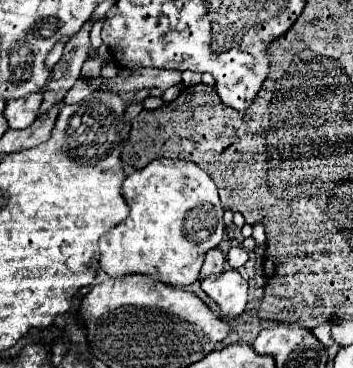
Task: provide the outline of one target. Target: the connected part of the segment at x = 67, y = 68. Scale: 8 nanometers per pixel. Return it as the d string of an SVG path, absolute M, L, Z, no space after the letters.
M94 19L86 21L82 25L82 29L78 33L74 33L70 37L70 41L66 43L60 61L52 69L52 77L44 91L44 103L40 107L40 113L50 109L54 103L58 103L66 95L66 91L72 89L72 85L80 79L80 69L82 69L84 61L88 59L88 51L90 51L92 25L94 25Z

